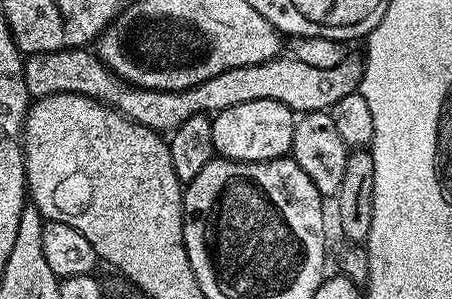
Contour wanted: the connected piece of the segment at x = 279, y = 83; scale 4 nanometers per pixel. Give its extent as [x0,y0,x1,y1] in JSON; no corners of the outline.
[25,49,362,133]

